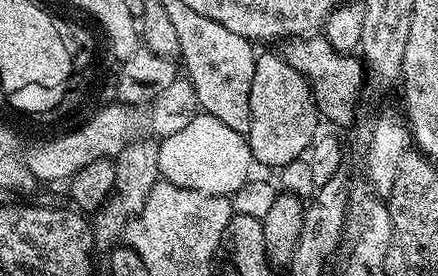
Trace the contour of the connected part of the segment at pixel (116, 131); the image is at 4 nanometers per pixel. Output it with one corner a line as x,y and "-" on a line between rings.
113,101
109,107
102,108
93,119
86,120
77,131
68,131
57,139
36,143
29,151
27,148
23,156
30,173
34,173
38,181
44,182
44,179
48,183
54,182
55,179
68,181
74,173
78,173
78,169
86,169
90,161
112,159
119,155
121,149
134,138
132,130
136,127
136,115
132,111
135,110
131,106

